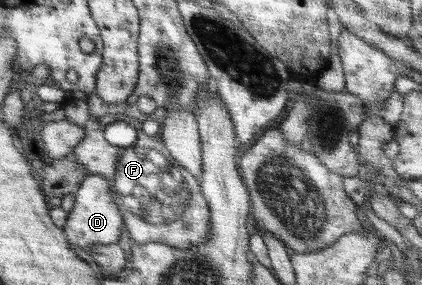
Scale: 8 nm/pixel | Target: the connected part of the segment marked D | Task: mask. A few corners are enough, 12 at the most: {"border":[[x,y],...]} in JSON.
{"border":[[89,174],[65,235],[83,250],[115,243],[124,219],[108,179]]}

